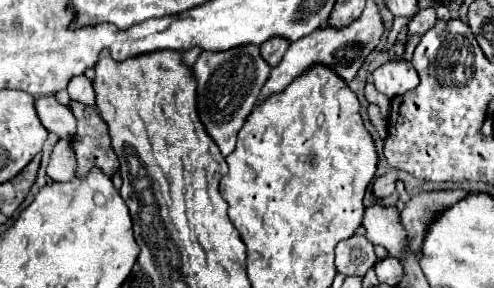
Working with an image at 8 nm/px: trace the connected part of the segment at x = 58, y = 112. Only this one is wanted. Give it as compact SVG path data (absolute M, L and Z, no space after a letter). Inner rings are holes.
M40 96L34 100L34 106L48 132L54 132L58 138L72 138L76 132L76 120L68 106L62 106L54 96Z

